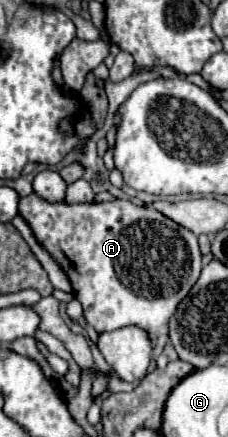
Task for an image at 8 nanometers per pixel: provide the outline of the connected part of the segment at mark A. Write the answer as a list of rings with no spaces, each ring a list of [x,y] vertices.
[[[31,194],[19,200],[19,214],[29,222],[39,244],[47,248],[67,272],[73,294],[83,306],[85,320],[97,332],[111,332],[133,324],[145,330],[149,334],[149,340],[155,344],[159,330],[167,326],[171,314],[175,314],[175,306],[179,306],[179,302],[199,280],[201,252],[197,236],[155,208],[135,206],[129,200],[113,200],[101,204],[49,204],[37,194]]]

